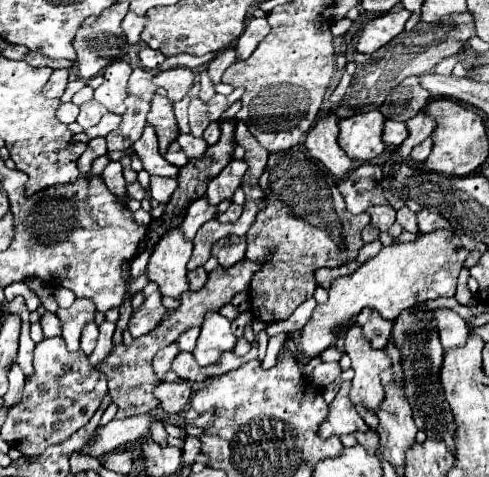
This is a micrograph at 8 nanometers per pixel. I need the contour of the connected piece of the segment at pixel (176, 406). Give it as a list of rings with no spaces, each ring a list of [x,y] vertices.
[[[161,382],[155,386],[155,398],[161,402],[161,408],[167,414],[179,414],[185,410],[191,398],[191,382],[181,382],[181,384]]]

